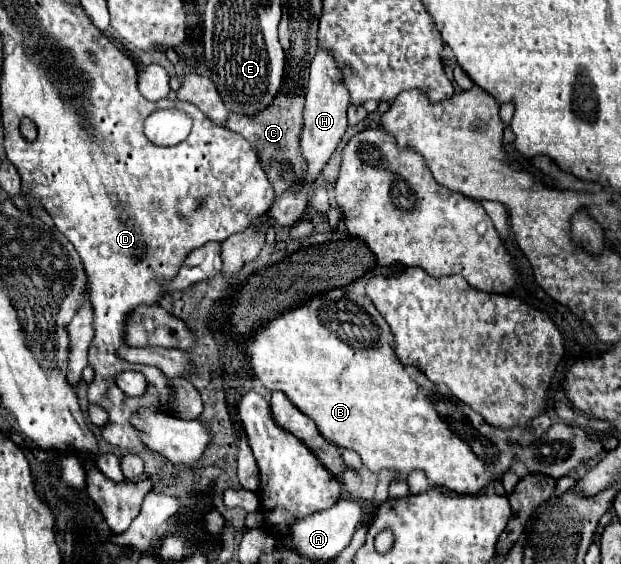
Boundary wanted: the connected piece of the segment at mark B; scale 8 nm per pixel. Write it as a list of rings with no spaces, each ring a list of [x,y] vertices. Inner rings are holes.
[[[346,288],[324,292],[294,312],[280,316],[270,328],[262,328],[248,346],[248,354],[252,356],[252,370],[262,384],[268,390],[282,390],[300,412],[316,422],[318,432],[328,442],[342,450],[354,450],[370,472],[378,474],[384,468],[394,472],[402,482],[420,470],[432,486],[444,486],[464,496],[480,494],[512,468],[516,460],[514,446],[530,446],[550,428],[546,414],[538,416],[538,420],[530,420],[536,432],[528,432],[528,428],[512,428],[512,432],[508,432],[486,424],[478,412],[454,398],[446,386],[436,386],[416,366],[404,366],[394,352],[392,330],[374,302]]]

